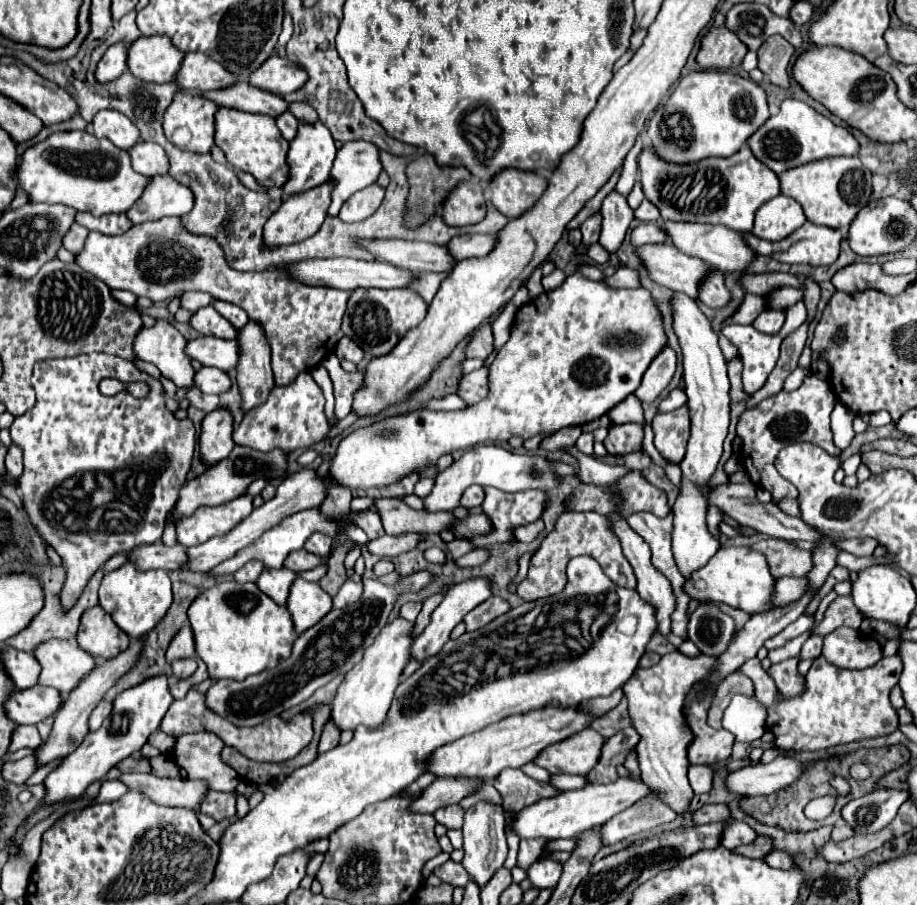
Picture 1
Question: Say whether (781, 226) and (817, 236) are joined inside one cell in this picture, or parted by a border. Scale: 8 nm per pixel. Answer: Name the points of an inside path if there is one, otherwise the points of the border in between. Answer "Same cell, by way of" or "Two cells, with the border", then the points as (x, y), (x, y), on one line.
Two cells, with the border (751, 232), (767, 241), (782, 241), (795, 233), (806, 221)

